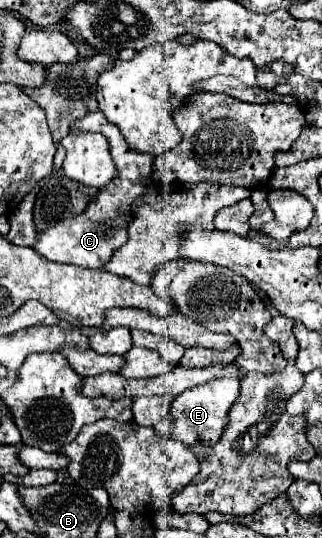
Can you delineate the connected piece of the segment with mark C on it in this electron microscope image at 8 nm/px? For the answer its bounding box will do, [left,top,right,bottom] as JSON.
[35,111,153,269]

